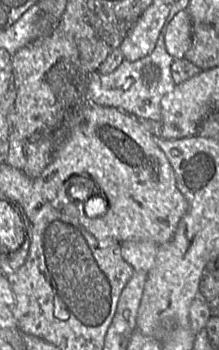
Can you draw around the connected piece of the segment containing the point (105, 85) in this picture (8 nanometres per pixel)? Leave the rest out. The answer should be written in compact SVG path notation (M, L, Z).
M165 28L160 34L154 50L149 55L136 61L124 61L110 73L92 74L86 84L83 102L117 108L137 119L159 121L161 99L173 91L176 86L171 76L171 64L174 58L168 54L165 48L164 33Z

